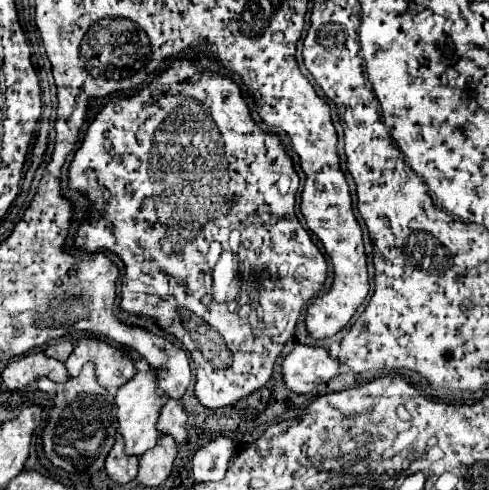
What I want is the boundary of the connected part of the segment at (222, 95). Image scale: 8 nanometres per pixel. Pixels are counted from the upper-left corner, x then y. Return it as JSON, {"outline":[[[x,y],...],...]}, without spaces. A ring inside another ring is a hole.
{"outline":[[[178,61],[172,63],[160,77],[158,83],[162,83],[162,97],[152,105],[144,107],[144,91],[134,95],[134,103],[106,103],[106,107],[94,117],[90,123],[84,141],[80,149],[74,153],[74,159],[70,163],[70,189],[78,189],[88,193],[88,175],[94,173],[98,185],[108,192],[106,201],[94,203],[94,213],[88,219],[88,225],[82,225],[74,245],[86,251],[102,251],[110,249],[118,253],[126,265],[126,273],[122,277],[122,301],[120,307],[130,313],[146,313],[158,321],[158,325],[178,337],[186,351],[190,353],[192,361],[196,363],[196,397],[202,405],[210,409],[234,405],[242,397],[250,395],[252,391],[264,387],[274,373],[276,359],[280,357],[284,345],[290,337],[296,333],[296,323],[304,311],[304,307],[322,291],[324,281],[328,277],[328,265],[324,255],[318,251],[318,247],[312,243],[308,231],[300,225],[294,203],[298,191],[298,175],[294,171],[290,155],[284,151],[278,137],[266,133],[260,129],[248,111],[248,105],[242,99],[242,93],[236,83],[232,83],[228,77],[220,73],[210,73],[190,61]],[[178,89],[184,97],[170,97],[170,91]]]}

